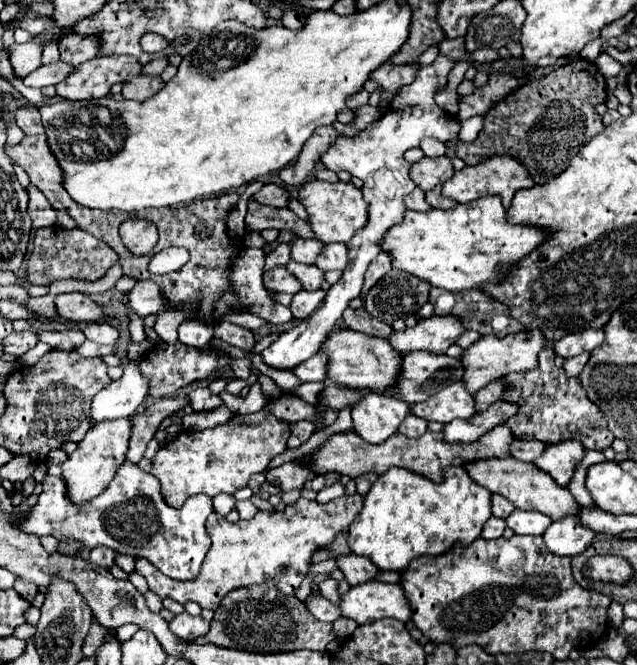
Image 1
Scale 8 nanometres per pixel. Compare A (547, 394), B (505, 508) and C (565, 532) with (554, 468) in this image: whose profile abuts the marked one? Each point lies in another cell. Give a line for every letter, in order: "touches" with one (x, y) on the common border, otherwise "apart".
A: touches (568, 440)
B: apart
C: apart

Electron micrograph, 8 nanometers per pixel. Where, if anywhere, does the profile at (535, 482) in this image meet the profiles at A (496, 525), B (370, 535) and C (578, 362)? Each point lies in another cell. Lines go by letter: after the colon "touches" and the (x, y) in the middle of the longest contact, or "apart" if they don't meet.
A: apart
B: touches (475, 480)
C: apart

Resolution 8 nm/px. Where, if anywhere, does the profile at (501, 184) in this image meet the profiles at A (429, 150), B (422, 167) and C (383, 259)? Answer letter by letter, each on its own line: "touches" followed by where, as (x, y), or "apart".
A: apart
B: touches (448, 180)
C: apart

